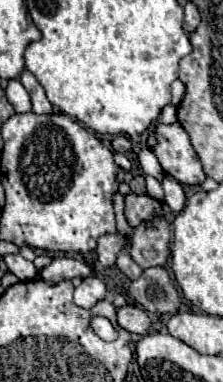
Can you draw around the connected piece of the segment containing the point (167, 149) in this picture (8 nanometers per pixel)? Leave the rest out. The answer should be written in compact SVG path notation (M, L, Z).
M156 125L156 135L158 145L152 151L158 157L164 173L174 177L182 185L200 185L206 175L182 125Z

